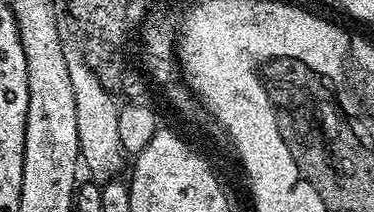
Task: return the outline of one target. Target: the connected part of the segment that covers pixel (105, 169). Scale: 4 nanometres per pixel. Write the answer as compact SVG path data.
M77 39L63 42L63 58L66 61L71 88L75 95L76 131L79 132L81 162L89 170L90 179L99 184L112 181L125 159L118 133L120 105L116 97L103 88L84 58L84 47Z

